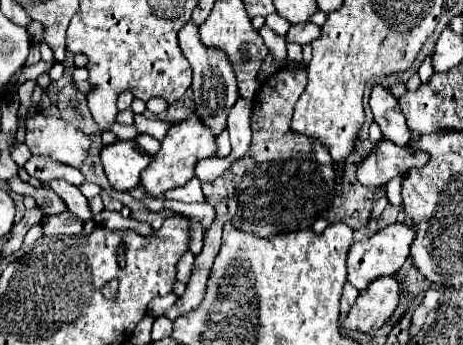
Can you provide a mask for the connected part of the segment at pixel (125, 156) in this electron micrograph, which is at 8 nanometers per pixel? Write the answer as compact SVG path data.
M115 141L105 145L99 157L111 187L117 191L129 191L137 187L141 171L151 161L151 157L143 153L133 141Z

